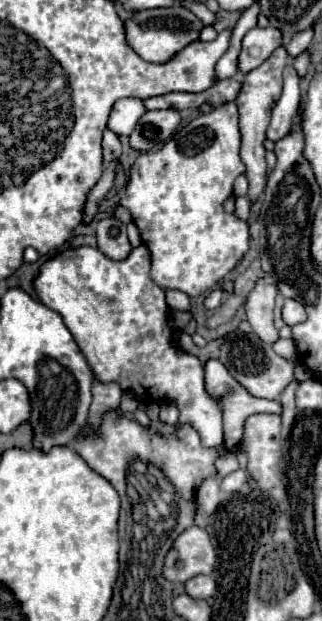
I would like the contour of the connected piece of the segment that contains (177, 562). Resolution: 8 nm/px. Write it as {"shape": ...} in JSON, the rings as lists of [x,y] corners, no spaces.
{"shape":[[[193,525],[175,541],[163,563],[163,577],[171,583],[185,583],[195,575],[209,575],[215,567],[215,549],[205,529]]]}

